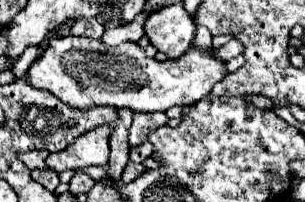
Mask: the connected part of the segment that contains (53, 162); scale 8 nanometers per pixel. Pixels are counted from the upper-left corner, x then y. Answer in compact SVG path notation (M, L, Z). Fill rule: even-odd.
M99 126L77 138L69 148L49 154L47 166L55 172L81 170L85 166L105 166L109 158L109 126Z

